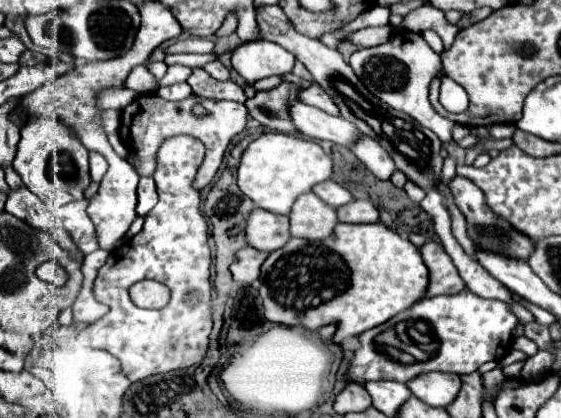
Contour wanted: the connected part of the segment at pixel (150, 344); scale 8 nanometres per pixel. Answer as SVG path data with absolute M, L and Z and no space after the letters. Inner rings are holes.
M173 137L161 145L157 171L153 175L159 203L147 213L143 229L109 253L93 285L95 299L109 305L109 313L87 325L79 335L89 347L99 347L115 355L129 381L195 365L207 351L213 327L209 283L211 253L207 245L209 229L205 215L199 209L201 195L191 187L201 159L203 147L197 139ZM143 279L153 279L169 287L171 299L163 309L139 309L131 301L129 287Z

